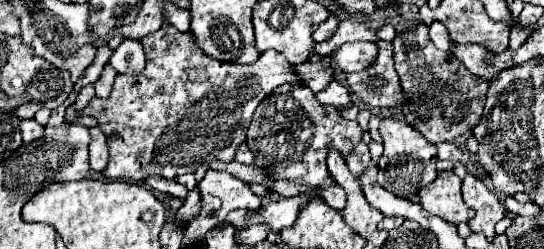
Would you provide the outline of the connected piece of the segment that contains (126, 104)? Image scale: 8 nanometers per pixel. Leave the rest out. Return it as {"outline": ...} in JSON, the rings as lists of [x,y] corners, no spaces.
{"outline":[[[164,23],[156,33],[144,37],[142,47],[146,51],[144,71],[138,75],[118,73],[110,97],[92,97],[82,109],[82,115],[98,119],[98,127],[108,139],[110,161],[102,171],[102,175],[108,179],[144,181],[150,175],[174,179],[184,173],[194,173],[200,165],[208,165],[212,161],[232,161],[238,145],[246,139],[246,129],[258,103],[276,87],[284,83],[298,83],[292,65],[278,51],[268,49],[260,53],[258,61],[252,65],[216,61],[196,45],[192,33],[180,33],[170,23]]]}

